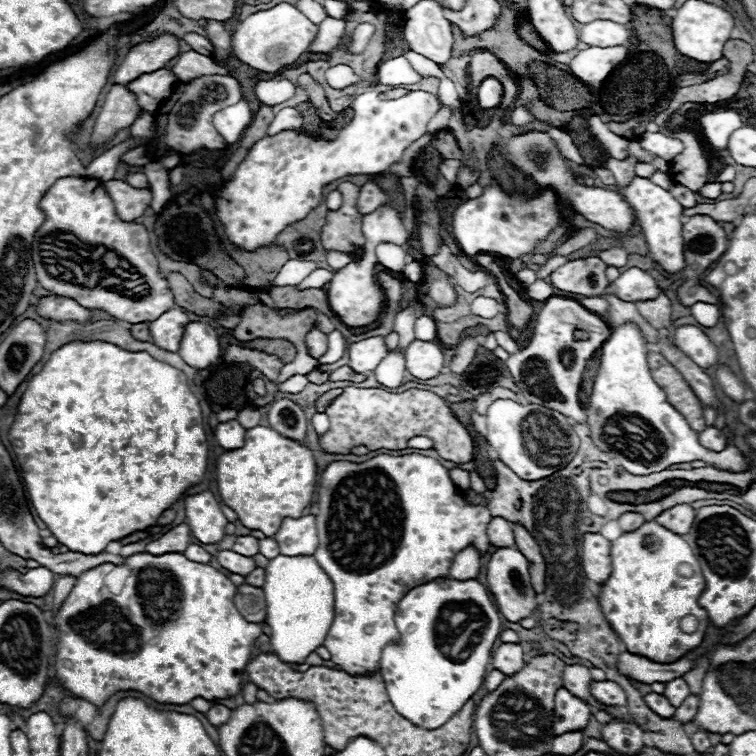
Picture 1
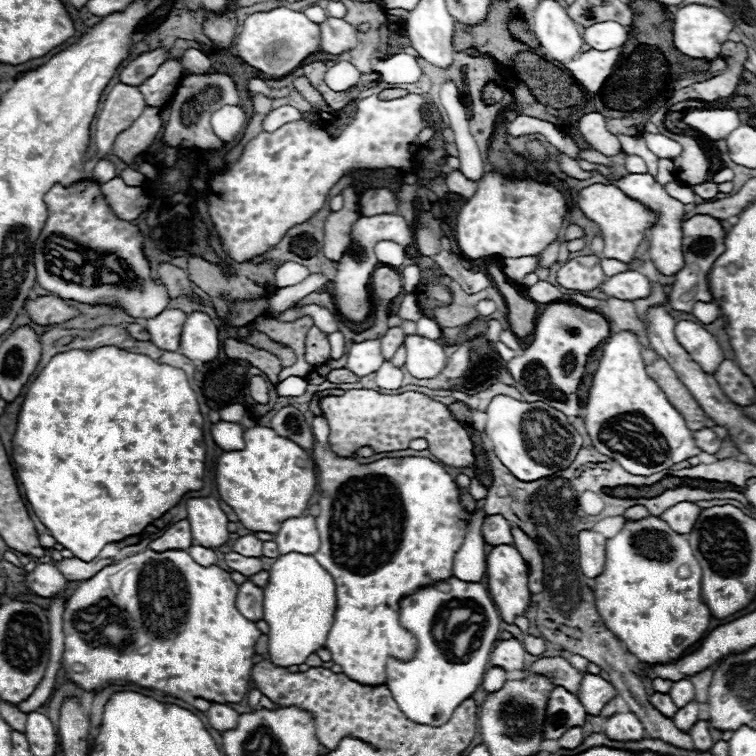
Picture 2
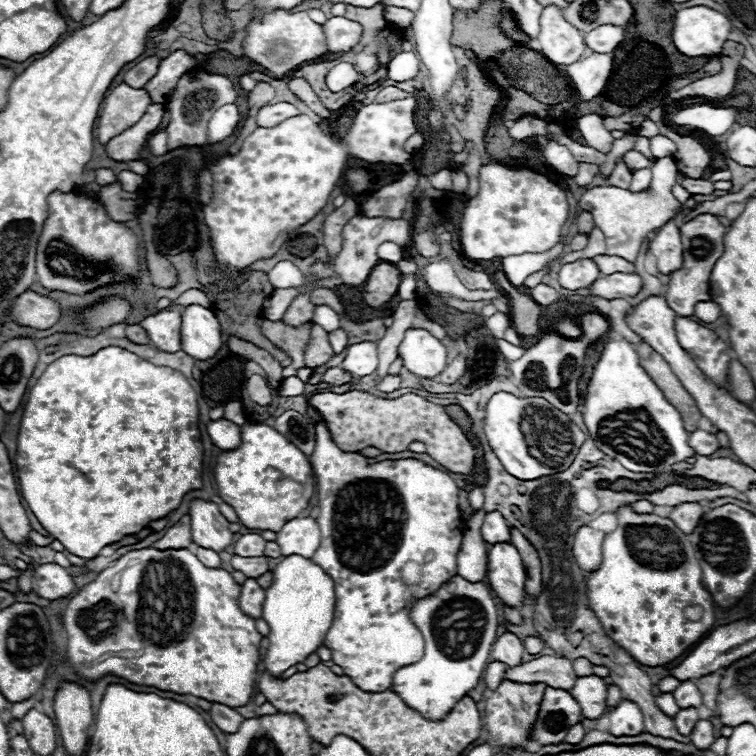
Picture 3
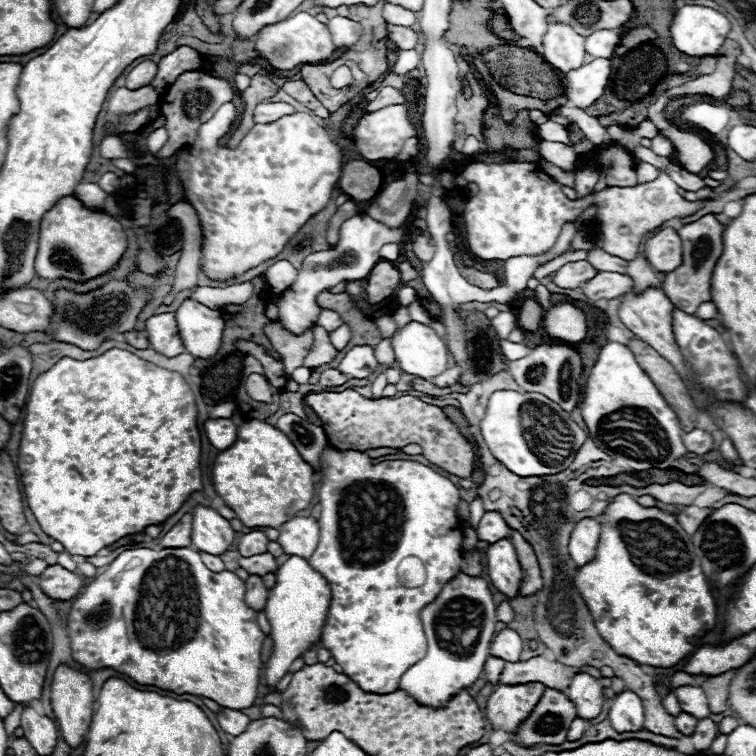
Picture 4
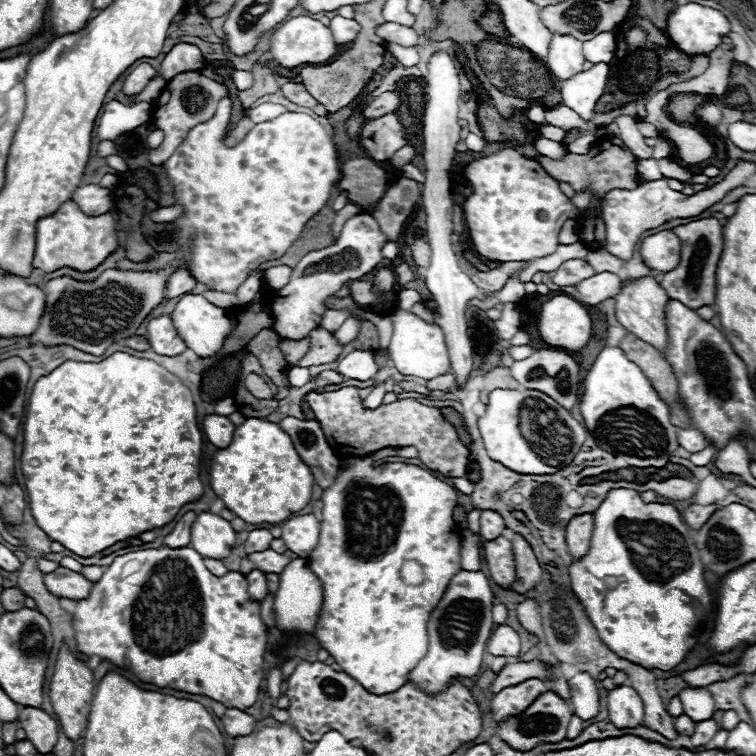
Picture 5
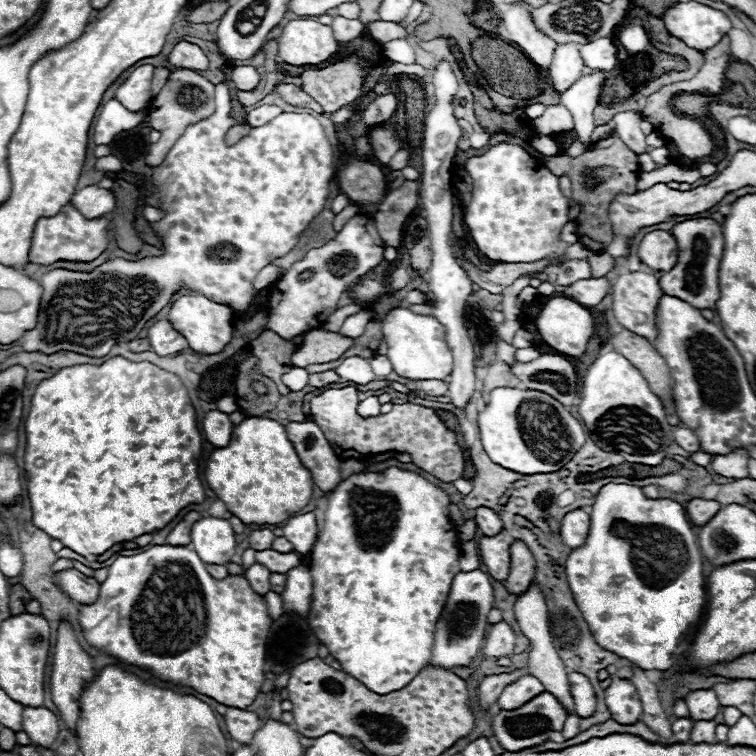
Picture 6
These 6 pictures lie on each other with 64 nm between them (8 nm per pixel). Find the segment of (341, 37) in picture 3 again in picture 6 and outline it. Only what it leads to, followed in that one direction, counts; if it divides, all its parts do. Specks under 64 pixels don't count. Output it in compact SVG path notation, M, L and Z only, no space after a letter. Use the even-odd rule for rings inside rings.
M336 16L330 26L332 26L334 38L338 42L350 42L350 40L362 36L362 30L364 30L358 20L348 20L348 18L342 18L342 16Z

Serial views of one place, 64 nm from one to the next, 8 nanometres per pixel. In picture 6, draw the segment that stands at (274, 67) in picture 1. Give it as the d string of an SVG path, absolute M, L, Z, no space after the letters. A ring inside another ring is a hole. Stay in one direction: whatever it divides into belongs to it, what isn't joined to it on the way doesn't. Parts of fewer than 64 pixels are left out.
M310 18L290 20L276 42L278 60L290 66L320 64L338 50L332 28Z

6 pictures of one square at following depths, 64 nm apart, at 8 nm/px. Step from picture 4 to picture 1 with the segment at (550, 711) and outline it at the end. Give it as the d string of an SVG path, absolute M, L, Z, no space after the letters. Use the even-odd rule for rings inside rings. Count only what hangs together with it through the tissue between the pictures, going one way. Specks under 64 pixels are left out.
M560 688L556 692L554 704L556 704L554 722L552 722L554 736L574 732L574 730L584 730L588 726L590 716L592 716L592 706L576 698L574 694L570 694L566 688Z

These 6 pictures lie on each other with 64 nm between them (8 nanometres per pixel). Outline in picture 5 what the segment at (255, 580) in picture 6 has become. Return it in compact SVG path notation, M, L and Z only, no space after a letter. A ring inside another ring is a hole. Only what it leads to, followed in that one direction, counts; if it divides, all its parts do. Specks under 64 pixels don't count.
M252 570L248 576L248 594L252 600L258 600L262 602L270 592L268 592L268 586L266 586L266 574L260 572L260 570Z

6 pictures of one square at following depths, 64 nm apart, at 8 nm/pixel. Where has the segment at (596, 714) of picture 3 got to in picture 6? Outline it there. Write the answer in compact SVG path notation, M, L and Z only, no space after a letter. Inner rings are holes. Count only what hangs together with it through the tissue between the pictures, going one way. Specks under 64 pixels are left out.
M572 672L568 676L568 682L570 682L572 698L574 698L574 712L582 718L592 716L596 712L596 694L590 680L580 672Z

